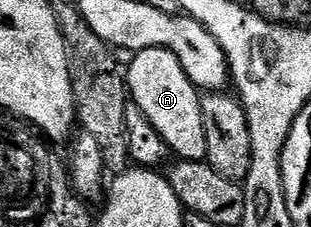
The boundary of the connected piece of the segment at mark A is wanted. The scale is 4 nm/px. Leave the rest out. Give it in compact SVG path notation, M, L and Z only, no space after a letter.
M149 47L133 56L130 68L125 68L129 98L141 109L144 117L160 133L163 141L179 160L205 160L206 134L202 120L202 101L199 88L186 76L186 70L171 51Z

